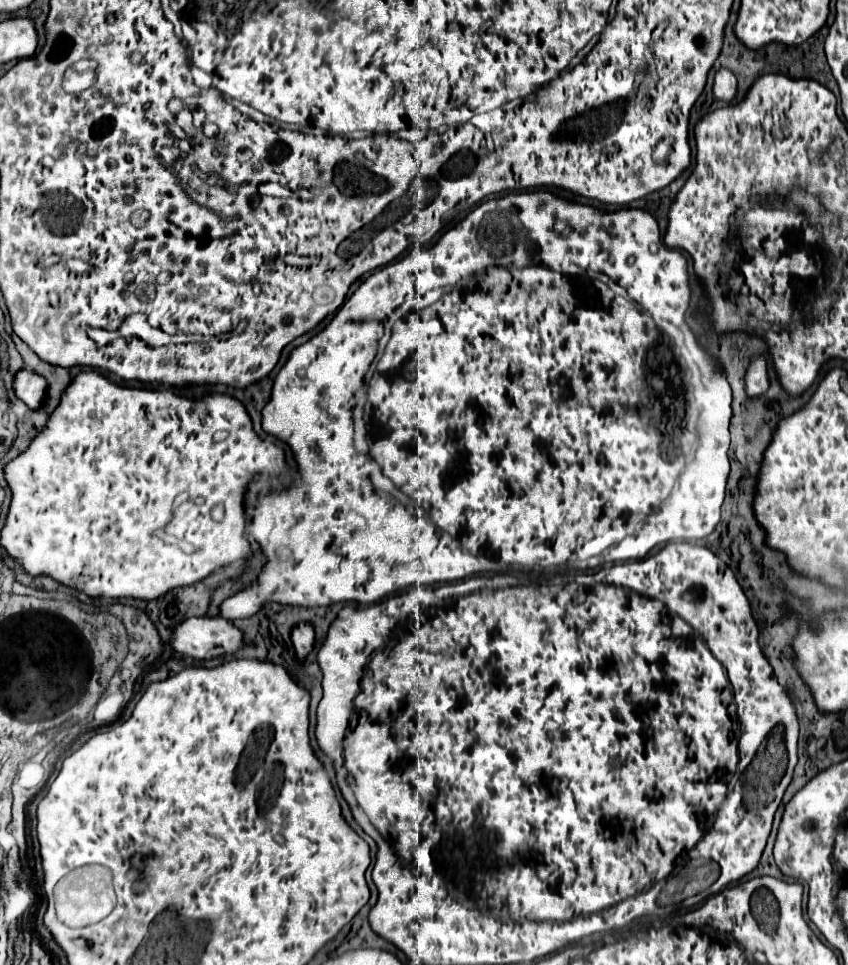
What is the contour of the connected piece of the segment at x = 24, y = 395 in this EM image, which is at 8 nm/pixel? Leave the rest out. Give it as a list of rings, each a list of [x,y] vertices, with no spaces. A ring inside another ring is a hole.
[[[26,369],[18,371],[14,387],[16,387],[18,399],[22,399],[30,409],[36,411],[42,407],[42,401],[46,397],[46,379],[42,379],[38,373],[32,373]]]

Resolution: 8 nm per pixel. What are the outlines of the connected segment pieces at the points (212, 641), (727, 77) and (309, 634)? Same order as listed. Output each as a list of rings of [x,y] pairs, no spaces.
[[[192,617],[174,629],[172,647],[186,657],[216,659],[234,655],[242,645],[242,631],[224,617]]]
[[[728,69],[716,71],[714,77],[714,95],[722,101],[732,101],[736,97],[736,77]]]
[[[300,623],[292,629],[292,643],[294,647],[298,647],[298,659],[300,661],[306,661],[306,657],[312,653],[312,647],[314,647],[314,629],[312,625],[306,625],[306,623]]]

